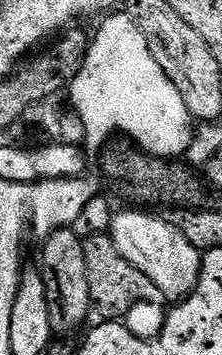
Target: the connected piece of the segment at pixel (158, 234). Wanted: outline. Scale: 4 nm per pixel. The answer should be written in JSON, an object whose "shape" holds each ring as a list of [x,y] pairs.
{"shape":[[[125,209],[113,219],[113,224],[107,228],[108,234],[113,240],[115,249],[124,259],[131,261],[139,273],[147,273],[151,281],[160,289],[162,296],[169,301],[180,301],[185,296],[196,291],[197,282],[201,276],[202,252],[195,245],[183,237],[179,229],[169,224],[168,218],[150,213],[145,209]]]}

